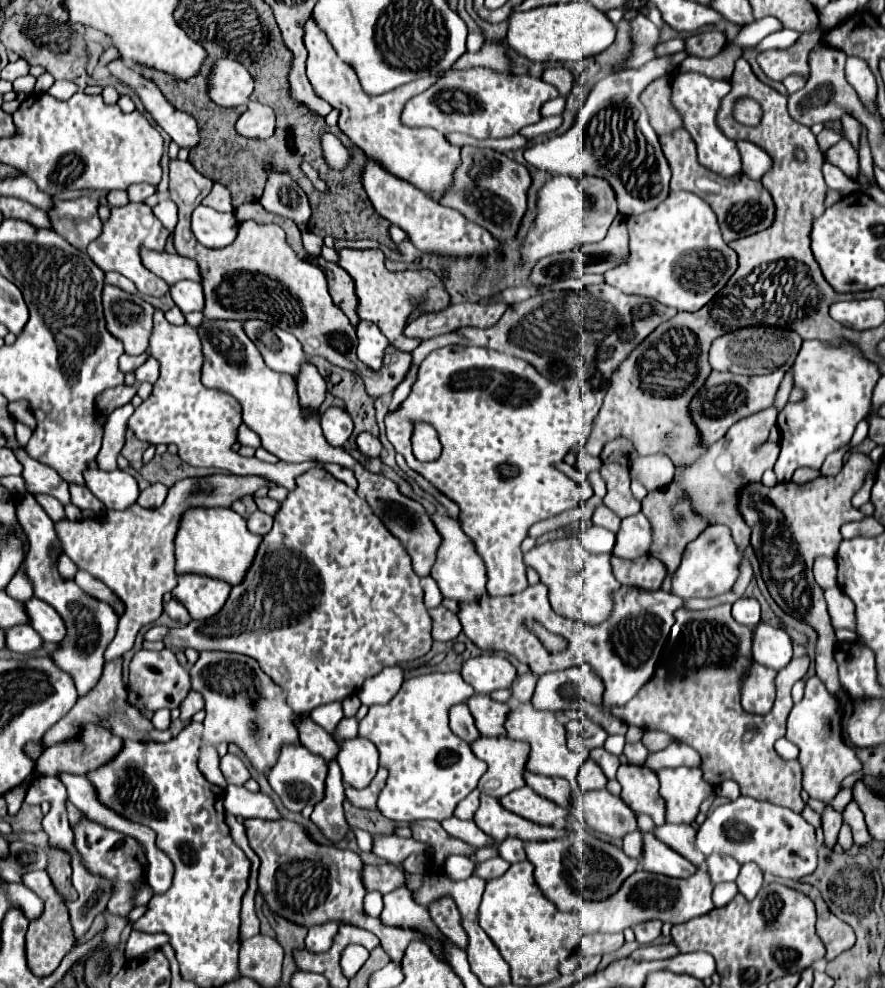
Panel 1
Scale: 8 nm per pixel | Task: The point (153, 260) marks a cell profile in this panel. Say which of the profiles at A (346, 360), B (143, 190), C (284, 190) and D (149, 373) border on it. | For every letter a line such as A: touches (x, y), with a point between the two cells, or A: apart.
A: touches (192, 260)
B: apart
C: apart
D: apart

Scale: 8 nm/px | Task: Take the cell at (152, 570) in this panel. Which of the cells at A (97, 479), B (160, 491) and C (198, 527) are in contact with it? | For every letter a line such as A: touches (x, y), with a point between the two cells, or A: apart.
A: touches (121, 509)
B: touches (153, 508)
C: touches (178, 525)

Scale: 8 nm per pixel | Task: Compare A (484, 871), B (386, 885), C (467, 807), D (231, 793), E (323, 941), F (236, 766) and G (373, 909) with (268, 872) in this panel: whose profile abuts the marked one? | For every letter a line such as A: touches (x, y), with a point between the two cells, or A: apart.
A: apart
B: touches (362, 878)
C: apart
D: touches (263, 818)
E: touches (324, 923)
F: apart
G: touches (365, 910)

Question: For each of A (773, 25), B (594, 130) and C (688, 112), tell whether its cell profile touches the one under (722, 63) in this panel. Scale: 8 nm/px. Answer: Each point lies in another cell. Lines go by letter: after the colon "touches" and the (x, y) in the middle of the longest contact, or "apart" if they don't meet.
A: touches (735, 46)
B: touches (678, 65)
C: touches (702, 74)

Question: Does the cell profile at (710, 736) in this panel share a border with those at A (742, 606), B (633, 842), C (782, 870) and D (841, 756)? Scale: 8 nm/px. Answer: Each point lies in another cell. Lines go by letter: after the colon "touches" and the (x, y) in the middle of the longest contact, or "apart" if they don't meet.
A: touches (736, 620)
B: apart
C: touches (772, 802)
D: touches (801, 773)

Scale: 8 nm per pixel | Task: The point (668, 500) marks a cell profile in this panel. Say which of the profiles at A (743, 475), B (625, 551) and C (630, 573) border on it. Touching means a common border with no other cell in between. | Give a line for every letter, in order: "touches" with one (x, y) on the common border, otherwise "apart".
A: touches (691, 510)
B: touches (651, 529)
C: touches (659, 560)

